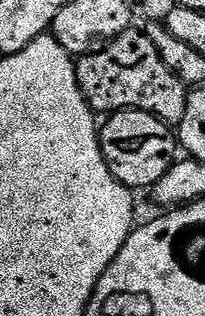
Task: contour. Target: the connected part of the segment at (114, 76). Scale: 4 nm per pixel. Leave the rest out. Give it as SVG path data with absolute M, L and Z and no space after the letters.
M125 31L104 43L100 52L92 50L75 60L79 93L96 114L140 108L142 112L153 112L166 124L177 126L181 118L185 118L188 89L175 77L173 70L161 62L161 54L157 54L157 46L153 46L146 31L135 31Z

